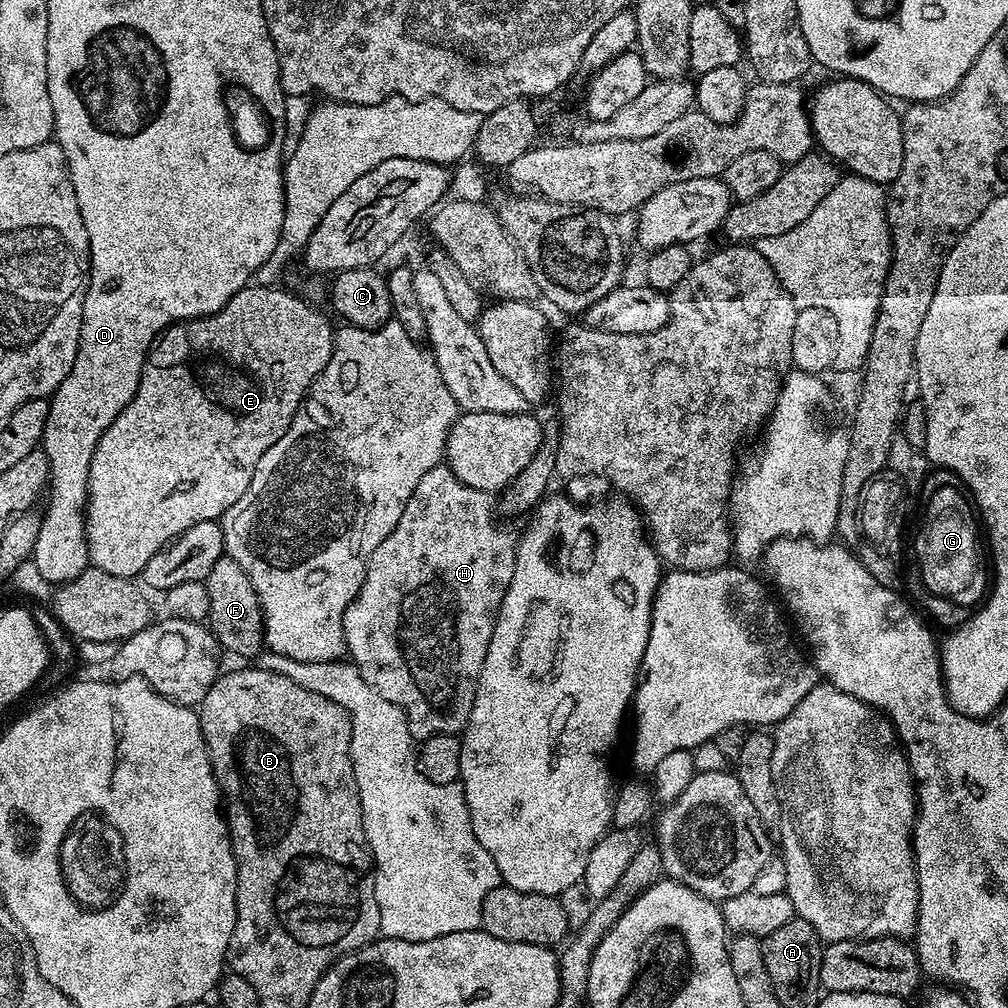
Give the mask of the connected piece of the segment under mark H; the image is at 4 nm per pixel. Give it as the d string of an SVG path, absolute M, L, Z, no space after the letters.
M441 462L435 468L426 470L422 478L418 478L418 486L414 486L414 494L410 494L410 502L406 502L406 510L402 510L402 518L398 518L398 526L370 554L366 574L358 594L346 606L344 615L344 643L351 663L359 668L362 678L382 698L404 711L410 734L417 741L423 742L430 736L459 733L468 727L470 710L474 702L474 694L478 686L478 678L482 674L482 662L486 662L486 650L490 646L490 638L494 634L496 615L500 613L500 601L506 598L506 590L510 586L510 578L514 578L514 562L516 561L516 545L518 537L508 528L499 528L492 515L497 515L498 508L493 497L482 490L474 490L474 486L466 486L466 482L458 482L458 478L448 469L447 463Z

